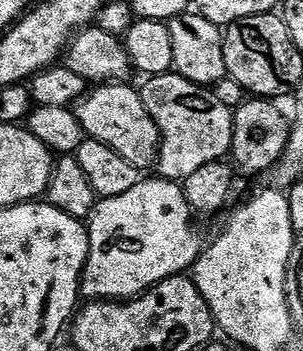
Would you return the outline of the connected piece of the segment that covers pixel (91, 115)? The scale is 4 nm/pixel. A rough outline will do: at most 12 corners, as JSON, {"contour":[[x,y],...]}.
{"contour":[[97,85],[75,112],[87,137],[141,172],[160,133],[139,89]]}

